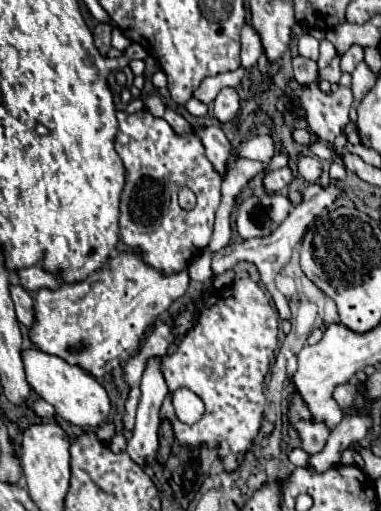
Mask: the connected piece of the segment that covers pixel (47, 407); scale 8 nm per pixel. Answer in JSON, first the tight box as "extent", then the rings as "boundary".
{"extent":[30,399,54,419],"boundary":[[[36,399],[36,401],[30,405],[30,409],[32,409],[38,417],[42,417],[42,419],[54,419],[54,407],[52,407],[50,403],[46,403],[44,399]]]}

